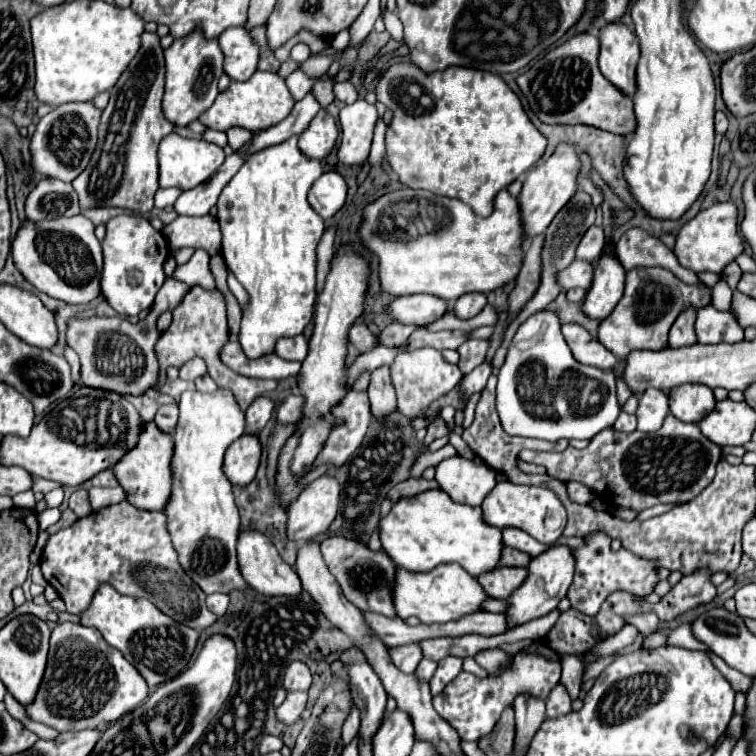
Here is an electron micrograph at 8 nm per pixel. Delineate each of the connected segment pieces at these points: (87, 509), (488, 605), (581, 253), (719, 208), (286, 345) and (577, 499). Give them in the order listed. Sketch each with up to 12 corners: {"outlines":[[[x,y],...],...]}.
{"outlines":[[[86,489],[70,495],[70,509],[76,517],[88,517],[94,509]],[[489,598],[482,604],[486,612],[501,613],[507,609],[506,600]],[[592,225],[576,249],[576,259],[596,261],[604,249],[604,231]],[[732,201],[680,229],[674,255],[694,273],[722,273],[744,251]],[[280,337],[276,355],[288,361],[304,361],[306,339]],[[566,483],[570,501],[588,503],[594,499],[586,485]]]}

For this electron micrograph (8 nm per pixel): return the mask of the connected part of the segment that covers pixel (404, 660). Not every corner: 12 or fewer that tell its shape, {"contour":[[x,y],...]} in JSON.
{"contour":[[418,645],[394,647],[392,661],[402,673],[414,673],[422,659]]}

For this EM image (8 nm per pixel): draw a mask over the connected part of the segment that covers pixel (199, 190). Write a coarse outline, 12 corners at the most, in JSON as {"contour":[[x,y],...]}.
{"contour":[[228,155],[204,185],[176,199],[178,215],[206,215],[246,157]]}

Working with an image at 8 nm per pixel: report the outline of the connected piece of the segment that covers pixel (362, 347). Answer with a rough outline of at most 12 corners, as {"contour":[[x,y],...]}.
{"contour":[[352,325],[348,341],[360,351],[372,351],[380,345],[368,325]]}

